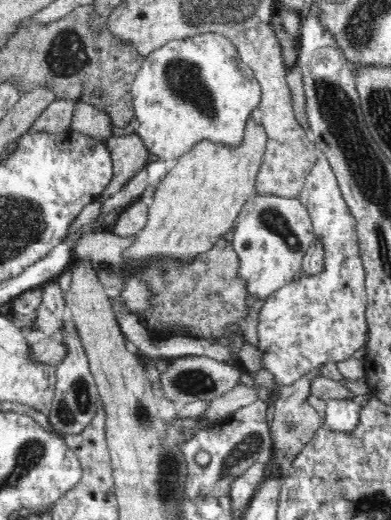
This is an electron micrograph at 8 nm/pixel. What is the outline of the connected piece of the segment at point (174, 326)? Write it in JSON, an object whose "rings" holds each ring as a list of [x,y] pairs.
{"rings":[[[221,236],[209,251],[201,252],[188,265],[155,263],[143,276],[153,290],[153,307],[139,313],[141,323],[155,339],[165,339],[173,333],[192,335],[210,343],[227,341],[227,325],[239,323],[247,317],[247,288],[231,282],[239,267],[239,254],[233,242]]]}

